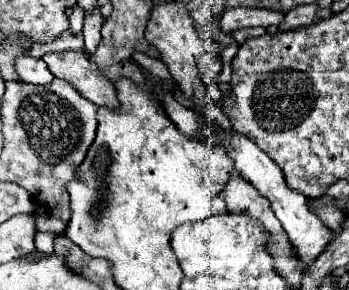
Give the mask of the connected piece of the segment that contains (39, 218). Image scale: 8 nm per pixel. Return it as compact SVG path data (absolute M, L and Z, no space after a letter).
M35 214L35 226L39 232L53 232L53 234L61 234L65 230L65 224L49 214Z

